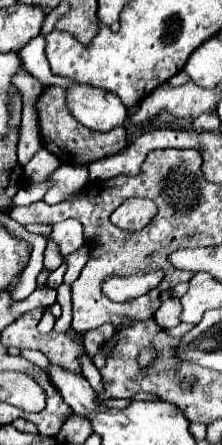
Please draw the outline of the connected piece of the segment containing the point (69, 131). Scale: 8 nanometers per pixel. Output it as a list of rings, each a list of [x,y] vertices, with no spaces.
[[[62,86],[46,88],[36,104],[36,110],[38,110],[38,126],[40,126],[40,134],[42,134],[42,144],[62,164],[86,166],[94,160],[114,156],[126,148],[124,128],[114,128],[110,132],[94,132],[94,130],[78,124],[78,120],[74,120],[74,116],[70,116],[70,108],[66,108],[66,88],[62,88]]]

